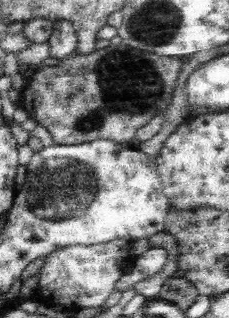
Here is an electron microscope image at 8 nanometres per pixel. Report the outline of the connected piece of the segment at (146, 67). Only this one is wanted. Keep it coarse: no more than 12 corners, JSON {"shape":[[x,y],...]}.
{"shape":[[125,43],[43,66],[21,90],[55,144],[129,144],[184,58]]}

